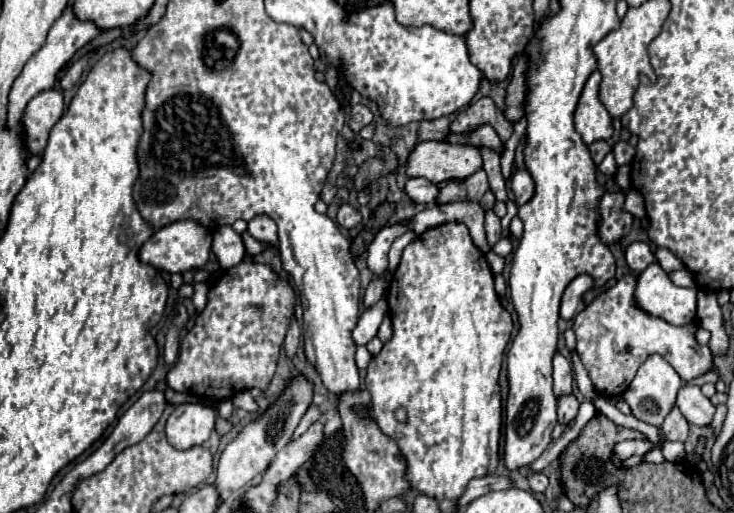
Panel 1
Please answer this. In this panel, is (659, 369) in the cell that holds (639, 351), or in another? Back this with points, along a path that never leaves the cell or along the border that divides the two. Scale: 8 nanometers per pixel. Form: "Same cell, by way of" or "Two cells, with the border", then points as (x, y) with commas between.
Two cells, with the border (622, 396), (635, 378), (639, 367), (647, 360), (649, 355), (654, 354), (662, 355), (665, 361), (675, 369), (677, 375), (684, 381), (684, 384)

